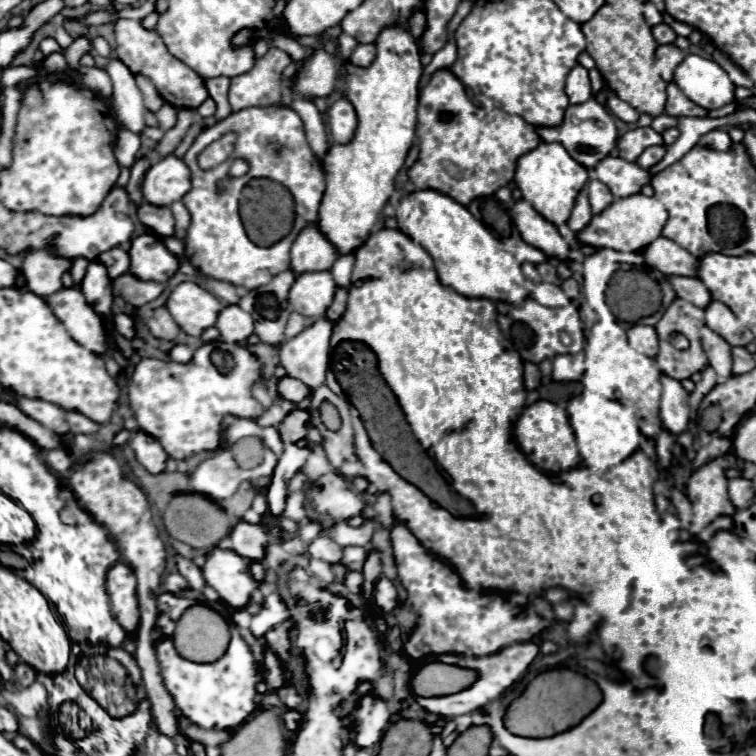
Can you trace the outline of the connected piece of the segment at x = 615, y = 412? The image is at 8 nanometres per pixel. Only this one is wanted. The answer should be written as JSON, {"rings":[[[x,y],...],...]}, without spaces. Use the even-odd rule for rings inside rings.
{"rings":[[[577,396],[567,404],[567,414],[577,438],[583,464],[589,468],[611,468],[629,458],[639,446],[641,432],[635,414],[615,400],[607,400],[603,396]]]}

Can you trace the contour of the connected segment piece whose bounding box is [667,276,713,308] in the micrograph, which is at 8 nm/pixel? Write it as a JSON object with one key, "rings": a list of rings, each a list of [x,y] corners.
{"rings":[[[671,276],[667,280],[673,284],[673,288],[675,288],[679,298],[685,298],[685,300],[693,302],[699,308],[707,308],[709,302],[713,300],[711,294],[709,294],[709,288],[699,278],[677,278],[677,276]]]}

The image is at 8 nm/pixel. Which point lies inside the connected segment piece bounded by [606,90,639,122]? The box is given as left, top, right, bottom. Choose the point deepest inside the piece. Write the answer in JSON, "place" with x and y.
{"place":[621,109]}

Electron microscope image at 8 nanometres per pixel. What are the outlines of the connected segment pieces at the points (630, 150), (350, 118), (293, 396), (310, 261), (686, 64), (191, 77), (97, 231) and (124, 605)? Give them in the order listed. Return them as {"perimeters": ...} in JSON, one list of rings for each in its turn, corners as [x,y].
{"perimeters":[[[[635,128],[619,138],[617,150],[623,160],[635,162],[641,156],[641,152],[653,144],[663,144],[661,134],[657,134],[653,128]]],[[[343,96],[339,98],[327,112],[327,124],[329,134],[335,144],[345,144],[353,138],[357,128],[357,116],[353,114],[353,106],[349,106],[349,100]]],[[[285,376],[279,380],[279,394],[289,400],[289,402],[303,402],[305,398],[309,398],[311,394],[311,388],[305,386],[303,382],[299,382],[297,378],[291,378],[291,376]]],[[[309,224],[291,246],[291,270],[295,274],[331,270],[337,256],[335,246],[319,232],[317,224]]],[[[687,54],[677,66],[673,82],[689,100],[705,110],[721,108],[735,100],[735,84],[727,72],[717,62],[697,54]]],[[[117,20],[115,40],[117,40],[117,48],[115,48],[117,58],[121,58],[121,62],[125,62],[129,70],[149,76],[155,82],[157,90],[161,92],[163,100],[173,104],[175,108],[199,108],[199,104],[209,96],[203,78],[197,72],[193,72],[189,66],[185,66],[181,60],[173,58],[167,46],[163,44],[161,36],[157,32],[145,30],[137,20]]],[[[113,188],[105,202],[99,206],[97,214],[91,214],[89,218],[57,218],[57,254],[63,258],[75,260],[75,258],[87,258],[95,260],[101,252],[121,246],[123,242],[129,242],[133,232],[133,222],[129,218],[129,196],[123,188]]],[[[117,562],[107,572],[107,594],[117,622],[133,634],[139,626],[139,604],[135,594],[133,570],[125,562]]]]}

